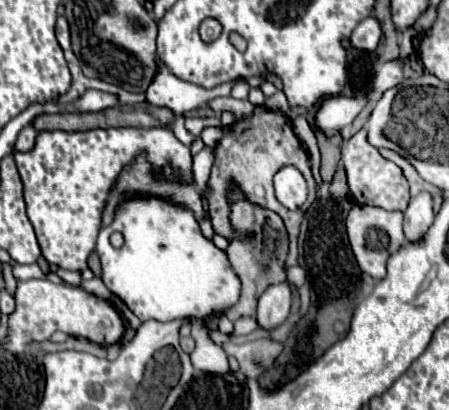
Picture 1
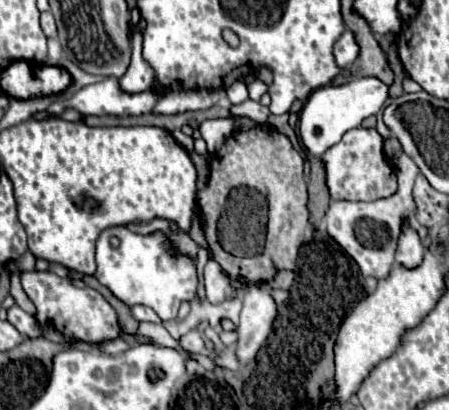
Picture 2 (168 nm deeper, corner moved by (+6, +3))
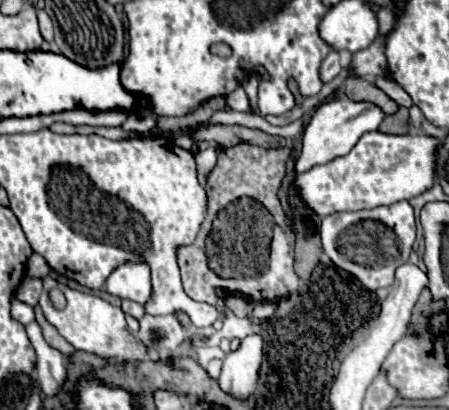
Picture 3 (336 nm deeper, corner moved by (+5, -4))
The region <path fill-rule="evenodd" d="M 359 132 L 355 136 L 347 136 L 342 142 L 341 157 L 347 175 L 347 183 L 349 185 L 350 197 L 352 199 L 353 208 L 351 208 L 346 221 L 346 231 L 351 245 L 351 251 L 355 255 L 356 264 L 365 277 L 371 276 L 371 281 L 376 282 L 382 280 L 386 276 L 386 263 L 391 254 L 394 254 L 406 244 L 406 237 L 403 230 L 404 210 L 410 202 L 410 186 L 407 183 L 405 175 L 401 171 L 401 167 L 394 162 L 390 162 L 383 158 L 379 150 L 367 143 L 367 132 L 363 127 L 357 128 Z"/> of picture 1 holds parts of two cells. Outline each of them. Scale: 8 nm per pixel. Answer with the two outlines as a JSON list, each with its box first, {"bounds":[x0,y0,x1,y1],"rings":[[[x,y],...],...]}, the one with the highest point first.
[{"bounds":[341,127,410,212],"rings":[[[363,127],[357,129],[359,132],[351,138],[347,136],[341,147],[341,165],[346,170],[352,203],[404,212],[410,202],[410,186],[401,167],[383,158],[377,148],[367,143],[367,132]]]},{"bounds":[345,204,406,282],"rings":[[[356,204],[351,208],[345,221],[349,245],[359,269],[365,277],[368,278],[369,274],[373,278],[371,281],[376,282],[386,276],[386,263],[389,256],[406,244],[403,223],[404,212],[401,211]]]}]

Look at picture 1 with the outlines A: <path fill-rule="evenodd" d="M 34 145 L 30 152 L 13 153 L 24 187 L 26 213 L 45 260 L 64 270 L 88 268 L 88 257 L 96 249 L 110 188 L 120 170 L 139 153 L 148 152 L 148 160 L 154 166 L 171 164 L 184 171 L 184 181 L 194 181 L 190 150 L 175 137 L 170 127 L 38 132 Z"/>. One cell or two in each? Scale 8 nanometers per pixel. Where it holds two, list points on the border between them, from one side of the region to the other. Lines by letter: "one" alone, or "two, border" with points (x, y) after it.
A: one

